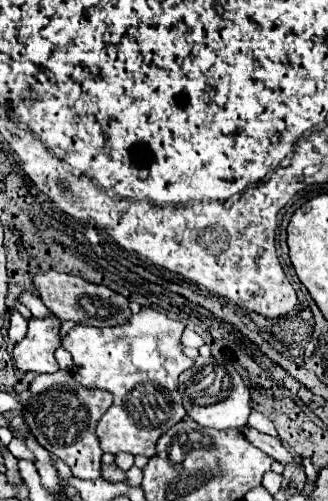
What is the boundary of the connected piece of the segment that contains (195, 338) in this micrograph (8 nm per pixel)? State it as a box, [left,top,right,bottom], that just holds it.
[181,328,203,348]

